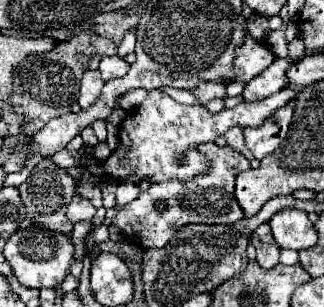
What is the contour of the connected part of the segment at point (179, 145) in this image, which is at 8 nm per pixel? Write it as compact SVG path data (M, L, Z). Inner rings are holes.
M287 86L279 90L277 94L271 94L259 102L253 104L237 104L235 108L223 108L219 114L209 114L203 106L185 106L175 102L171 96L151 90L145 102L131 112L119 130L119 146L117 150L101 162L105 174L115 182L139 182L139 180L151 180L151 182L163 182L169 178L183 178L185 172L185 156L187 152L193 152L203 142L213 142L215 138L223 136L227 128L239 126L261 126L265 118L269 118L277 108L293 102L297 98L299 90ZM183 154L183 162L177 158Z

